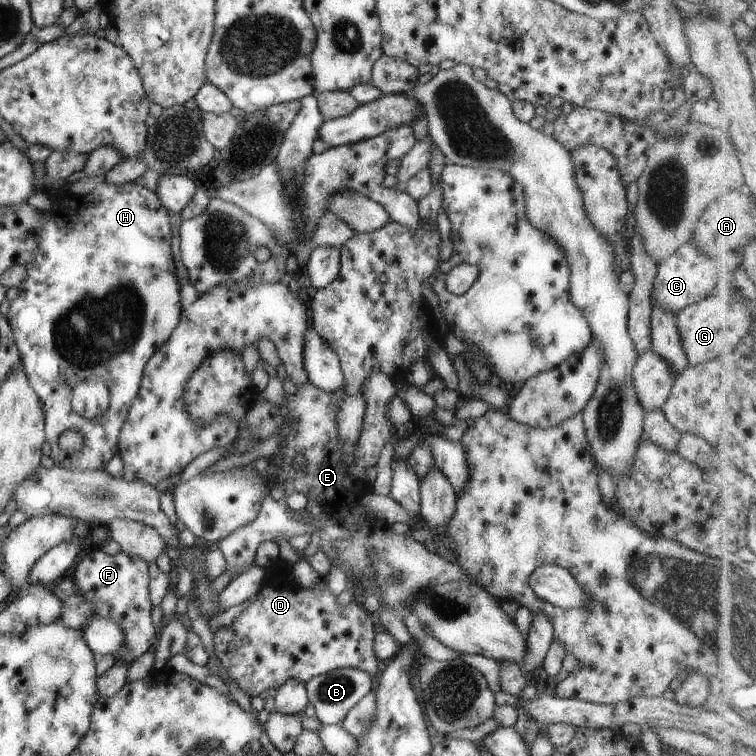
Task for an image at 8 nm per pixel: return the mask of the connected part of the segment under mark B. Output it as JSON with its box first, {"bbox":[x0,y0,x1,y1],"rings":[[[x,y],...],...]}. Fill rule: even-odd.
{"bbox":[305,668,374,725],"rings":[[[353,668],[334,669],[311,678],[305,685],[309,704],[314,706],[318,720],[324,725],[340,724],[350,709],[374,688],[372,678],[367,672]]]}

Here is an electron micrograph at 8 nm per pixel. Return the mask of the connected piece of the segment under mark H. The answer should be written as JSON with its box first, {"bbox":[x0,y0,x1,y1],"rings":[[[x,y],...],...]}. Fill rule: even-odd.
{"bbox":[6,181,182,471],"rings":[[[134,181],[123,185],[109,185],[104,182],[84,196],[71,193],[64,194],[64,192],[60,196],[64,197],[64,200],[60,201],[61,204],[54,204],[52,203],[52,193],[48,193],[52,208],[48,211],[39,210],[41,214],[41,228],[39,229],[41,239],[39,248],[37,249],[37,255],[32,262],[24,265],[27,268],[26,280],[20,283],[18,297],[10,302],[10,310],[6,317],[11,324],[13,337],[16,339],[16,344],[21,354],[21,362],[30,381],[30,386],[40,397],[40,402],[42,403],[45,416],[45,437],[51,444],[51,454],[49,456],[52,458],[54,466],[67,467],[73,471],[104,471],[110,459],[119,452],[119,434],[122,425],[127,419],[129,408],[132,406],[134,398],[136,398],[140,390],[143,372],[148,359],[170,338],[172,331],[176,328],[180,320],[182,311],[180,306],[181,286],[176,267],[174,266],[172,248],[170,247],[170,243],[172,242],[170,214],[153,190],[140,186]],[[85,379],[102,380],[102,382],[107,384],[110,391],[108,410],[96,418],[82,418],[71,407],[72,389],[79,382],[84,382]],[[68,429],[77,430],[84,436],[82,448],[71,455],[62,452],[58,444],[58,436],[64,430]]]}

